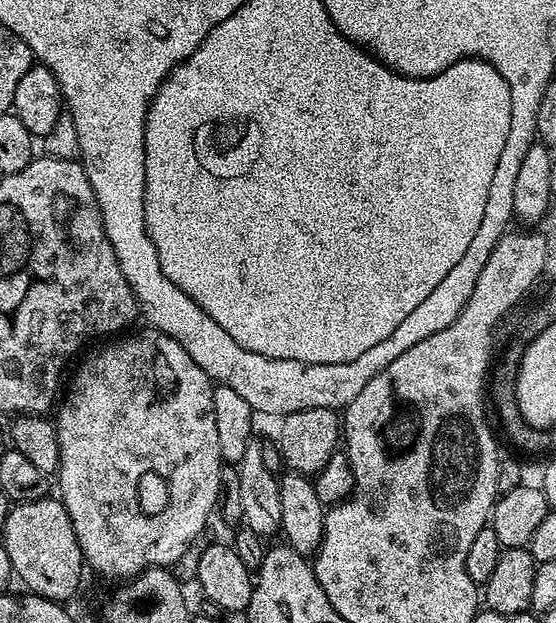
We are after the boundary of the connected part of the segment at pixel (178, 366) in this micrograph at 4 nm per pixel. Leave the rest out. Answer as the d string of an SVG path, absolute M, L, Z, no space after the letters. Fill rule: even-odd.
M130 331L102 343L105 345L98 352L91 353L82 362L81 369L73 376L73 385L70 386L69 393L67 388L55 412L59 442L59 466L55 473L56 491L57 488L61 491L61 505L71 518L71 526L75 526L75 538L81 547L84 563L88 567L90 564L99 575L106 576L109 580L117 580L113 582L128 581L132 577L140 576L148 568L169 568L177 558L182 557L185 550L198 543L197 535L204 530L209 515L214 515L217 506L219 478L223 467L219 454L219 437L215 431L215 410L211 406L214 381L210 380L208 372L204 372L200 364L195 362L195 358L187 354L183 346L179 346L175 338L171 338L167 332L148 331Z

